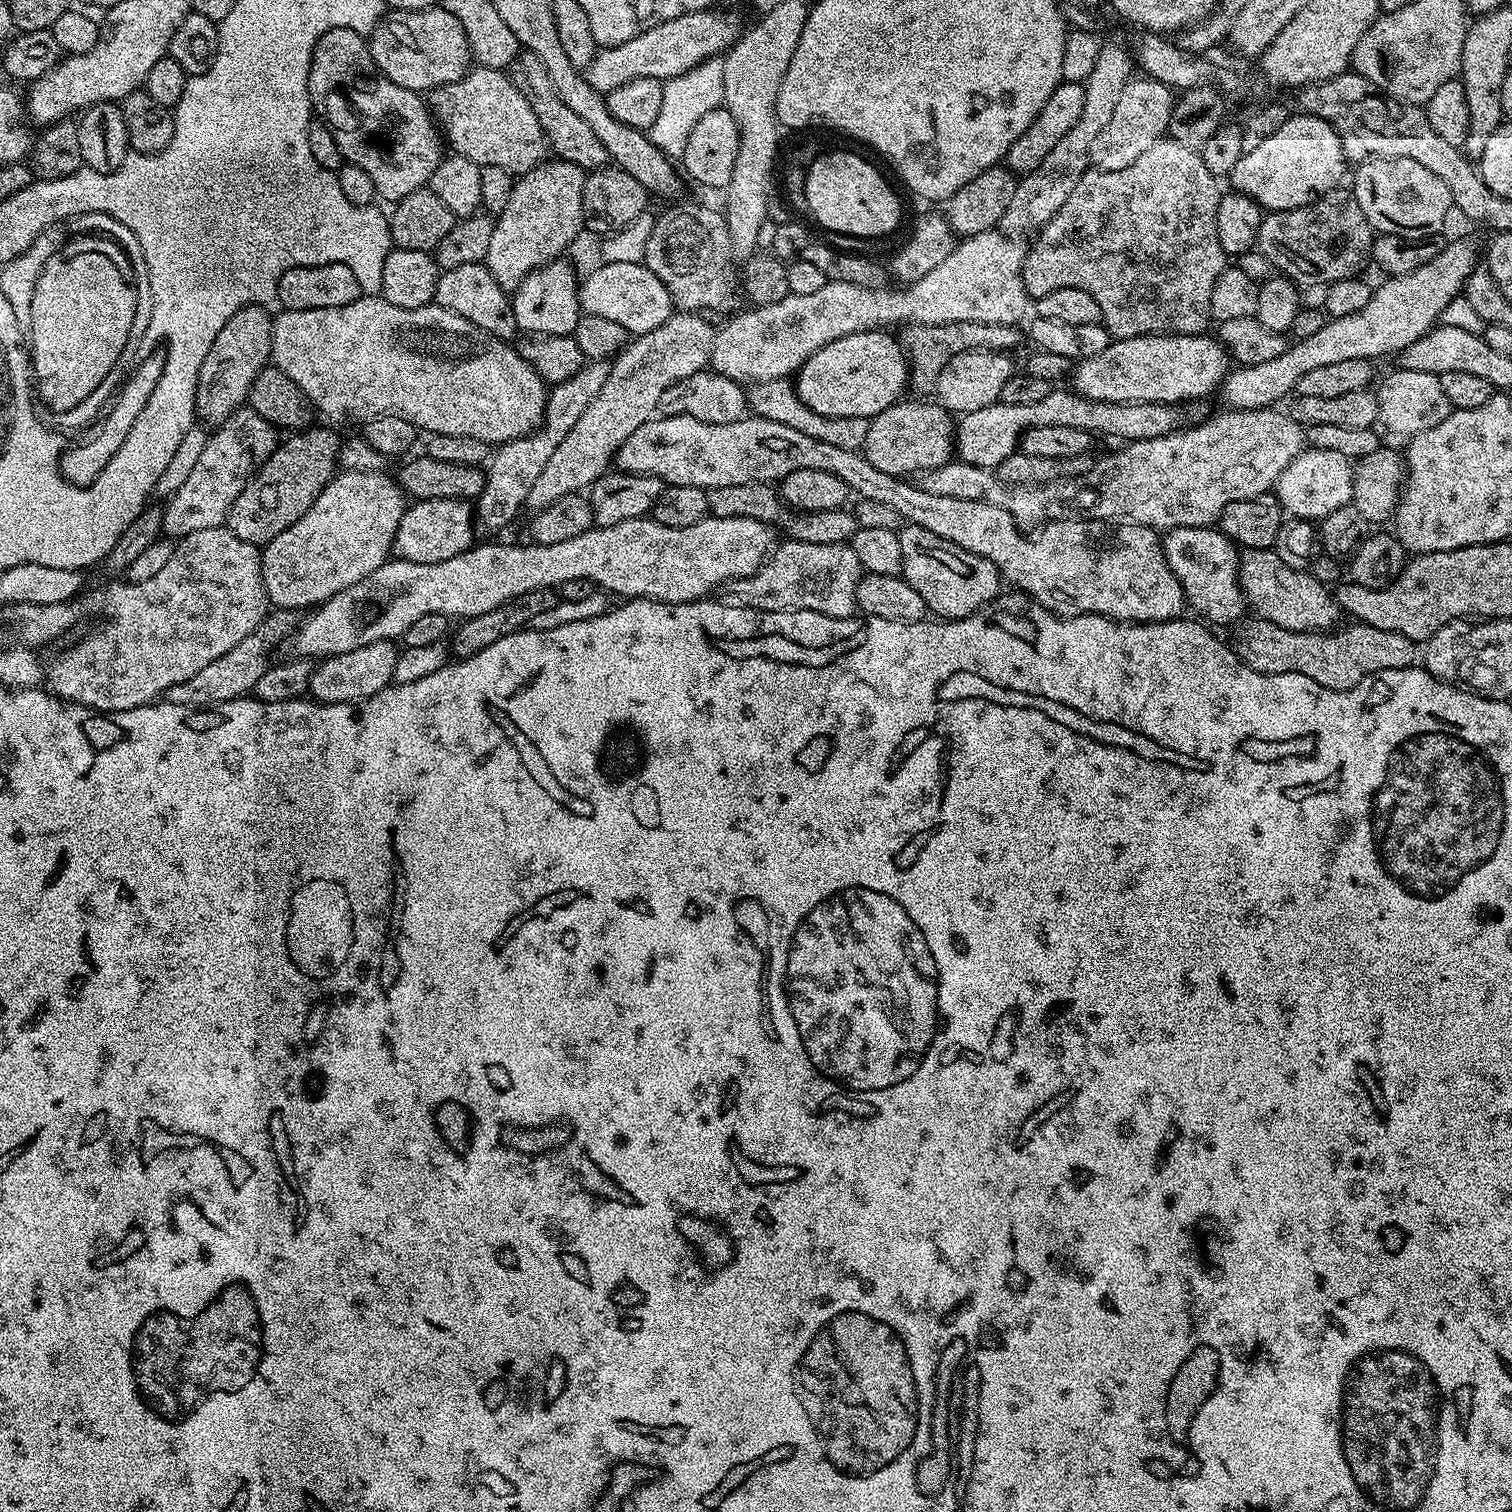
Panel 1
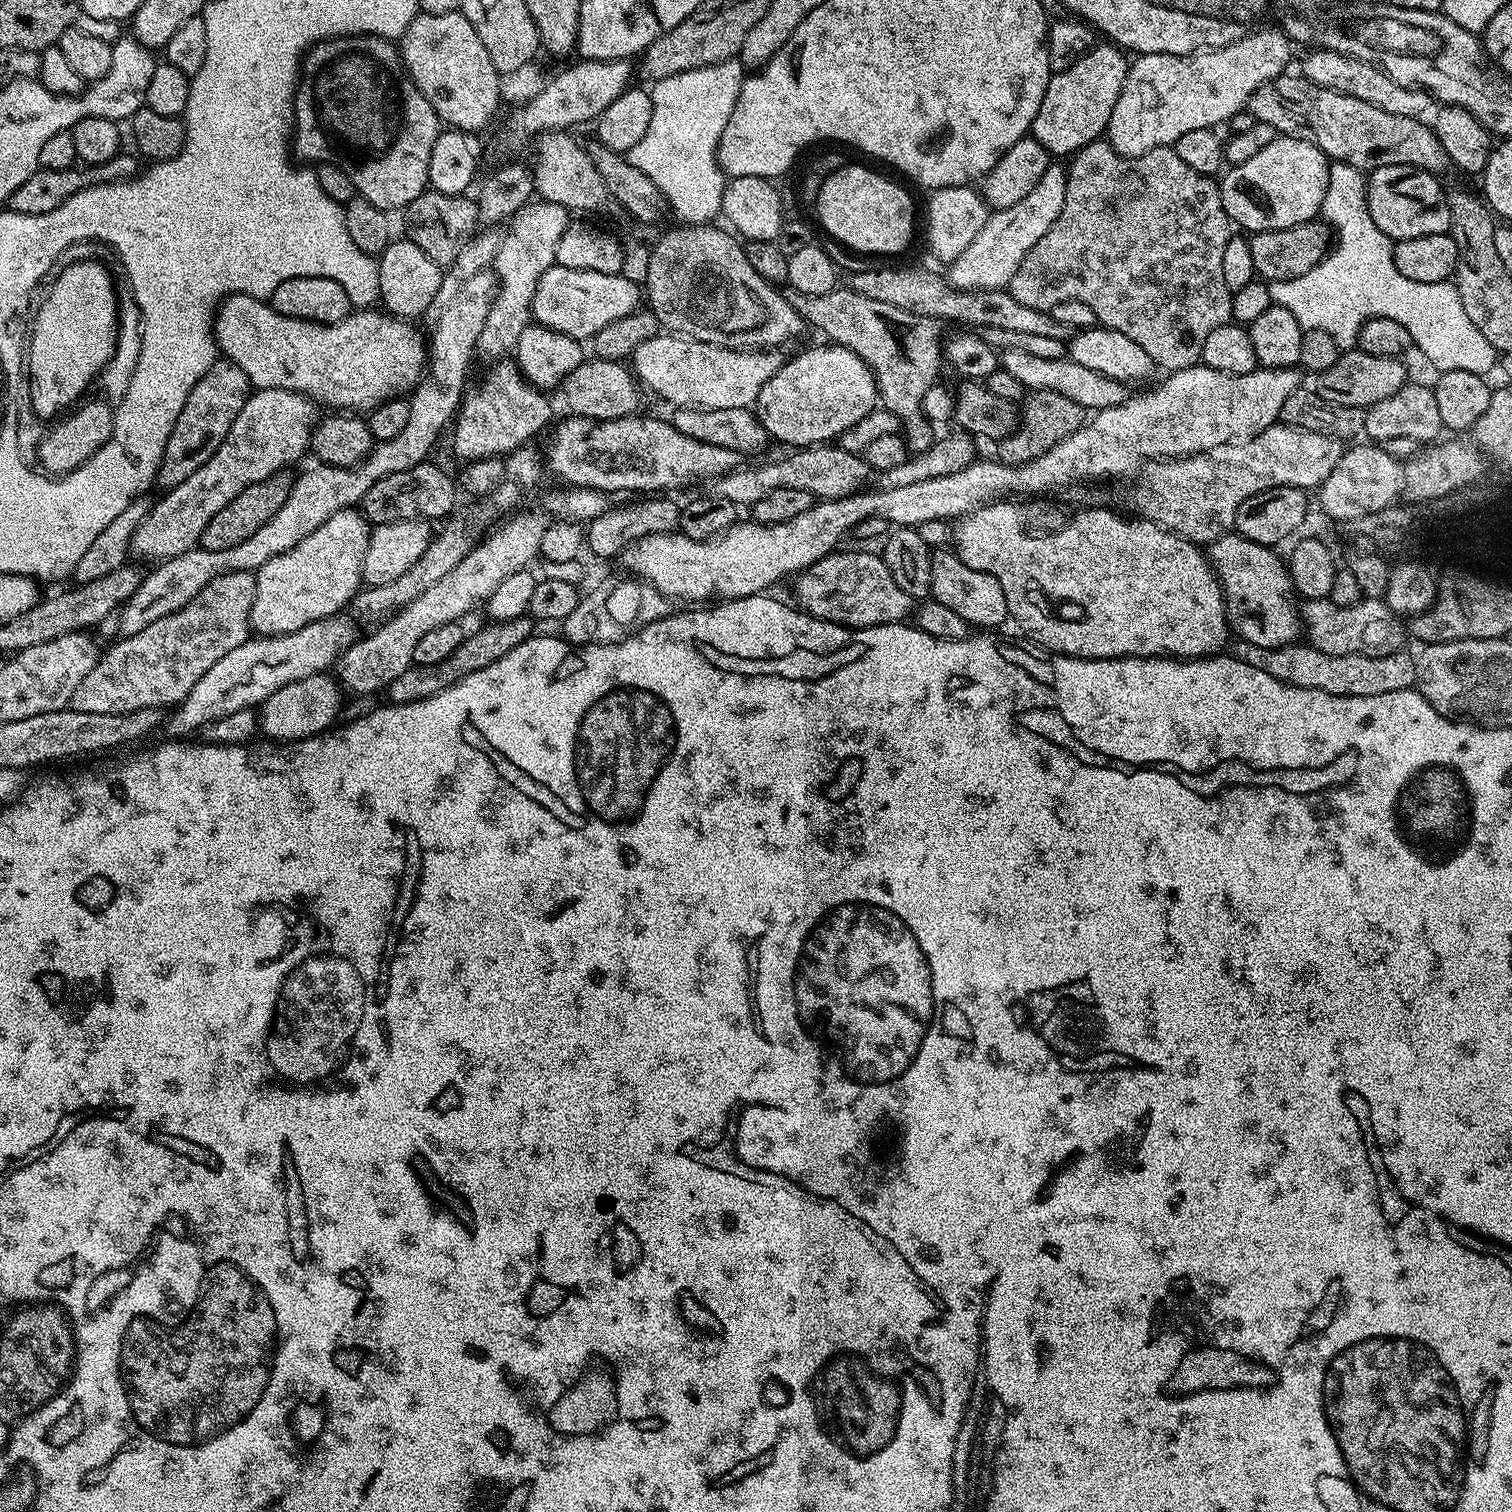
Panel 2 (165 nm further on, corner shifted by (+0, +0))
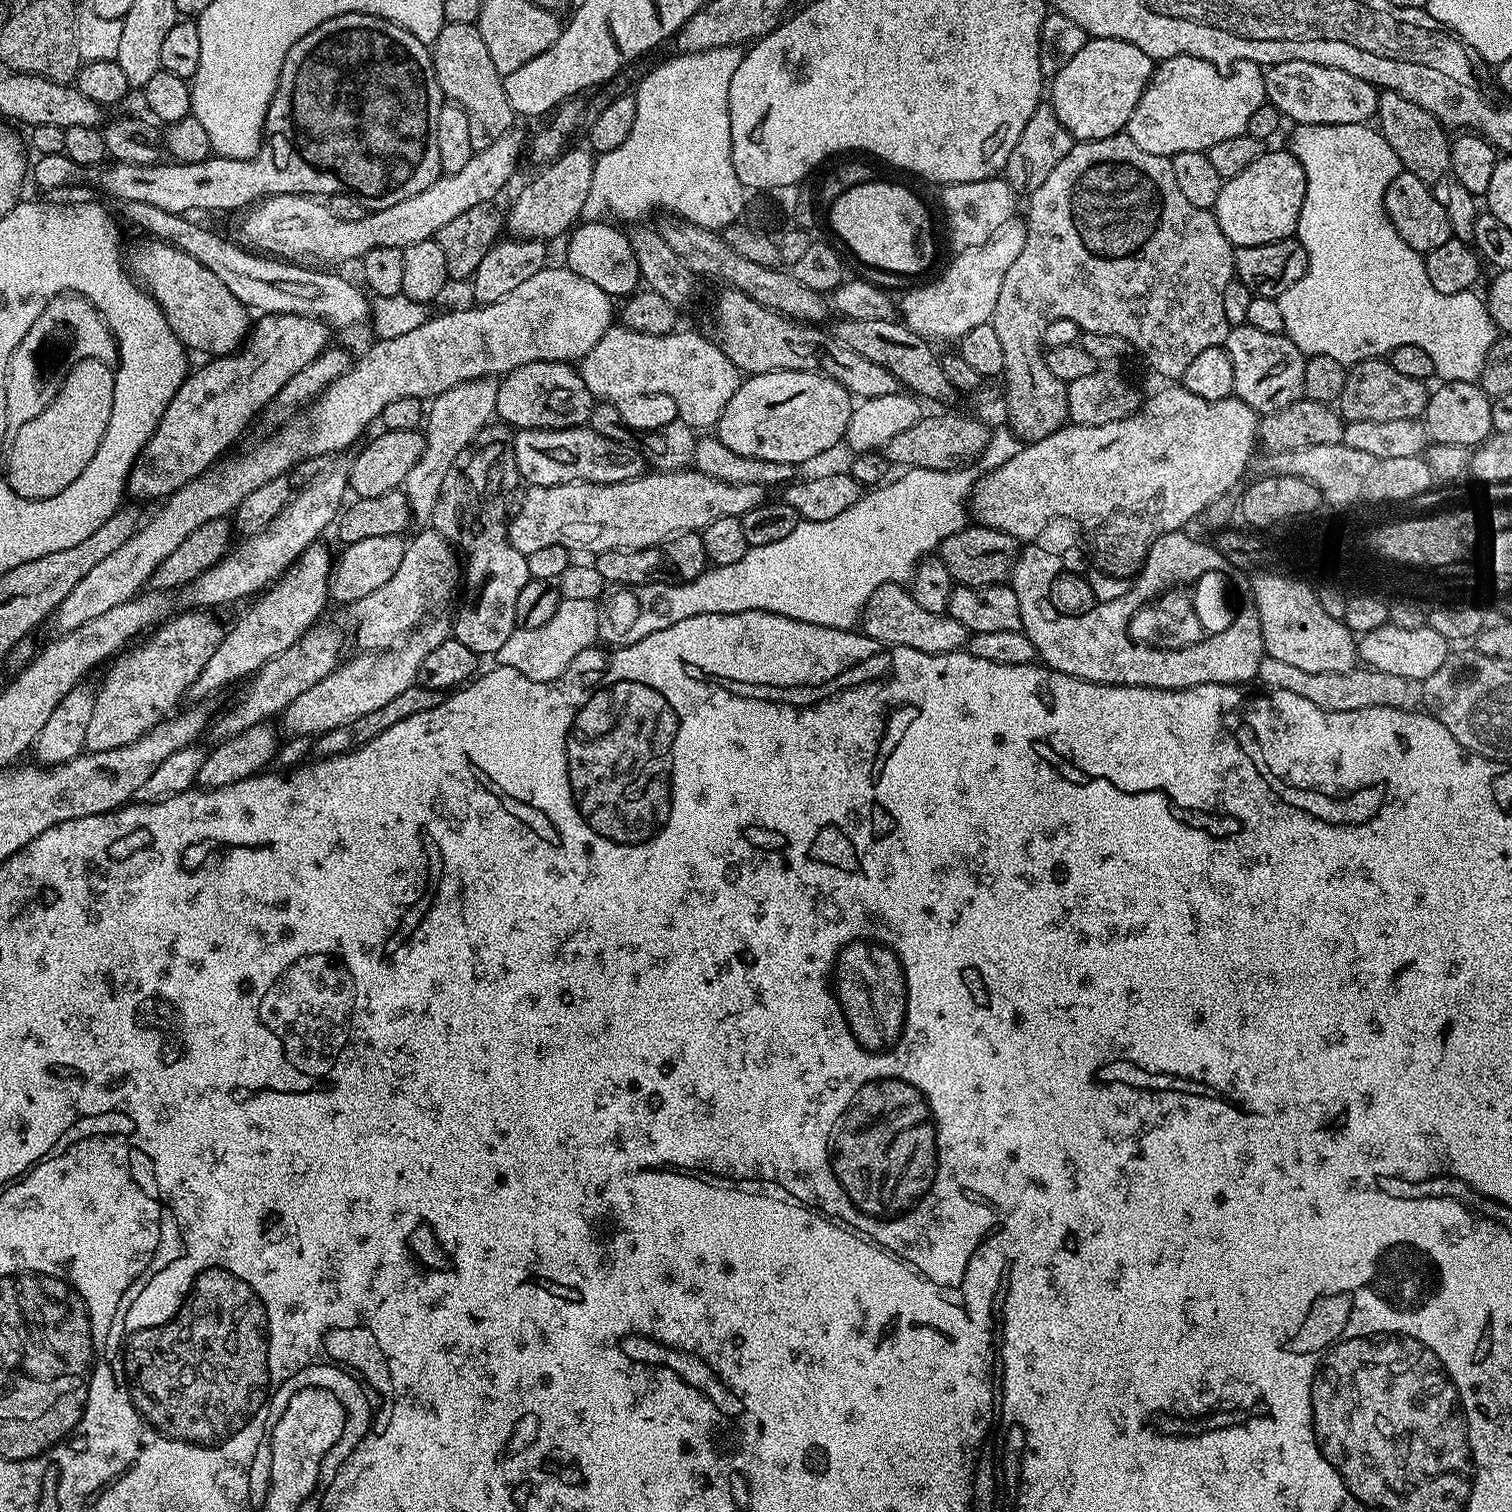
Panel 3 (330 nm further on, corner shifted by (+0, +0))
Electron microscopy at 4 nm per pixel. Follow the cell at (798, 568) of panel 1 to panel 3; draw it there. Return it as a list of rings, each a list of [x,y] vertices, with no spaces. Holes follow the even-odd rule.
[[[883,584],[878,586],[878,590],[874,590],[864,607],[862,632],[871,640],[877,640],[889,648],[910,646],[926,654],[959,652],[967,645],[970,635],[968,628],[962,626],[962,622],[958,622],[953,616],[935,616],[930,614],[930,610],[922,610],[922,606],[914,602],[911,591],[898,584]]]

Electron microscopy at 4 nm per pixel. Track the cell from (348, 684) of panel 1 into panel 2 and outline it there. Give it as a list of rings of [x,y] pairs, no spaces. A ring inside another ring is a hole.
[[[327,671],[313,676],[302,676],[299,680],[284,684],[282,690],[268,693],[262,701],[262,732],[272,742],[291,742],[305,740],[327,732],[340,720],[340,709],[346,703],[346,696],[340,693],[342,684],[335,675]]]

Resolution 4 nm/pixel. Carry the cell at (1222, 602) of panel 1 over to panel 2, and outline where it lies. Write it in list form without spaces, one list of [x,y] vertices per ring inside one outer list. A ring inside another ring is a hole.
[[[1239,534],[1220,536],[1206,548],[1208,562],[1224,592],[1229,629],[1239,639],[1263,648],[1286,646],[1302,632],[1297,609],[1292,609],[1294,589],[1285,561],[1281,557],[1279,560],[1272,552],[1275,551],[1269,545],[1250,542],[1250,538]]]

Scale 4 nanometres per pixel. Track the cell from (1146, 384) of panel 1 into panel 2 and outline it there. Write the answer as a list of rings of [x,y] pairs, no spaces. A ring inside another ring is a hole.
[[[1013,348],[1003,353],[1002,368],[1003,371],[1014,374],[1014,378],[1022,382],[1025,390],[1062,394],[1062,398],[1070,398],[1070,402],[1081,404],[1086,410],[1113,408],[1125,403],[1130,396],[1129,389],[1124,384],[1103,376],[1097,370],[1080,366],[1069,358],[1034,358],[1034,354],[1026,354],[1026,350]]]

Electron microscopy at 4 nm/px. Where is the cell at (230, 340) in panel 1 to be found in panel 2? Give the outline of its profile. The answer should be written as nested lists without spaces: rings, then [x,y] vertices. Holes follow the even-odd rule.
[[[217,358],[198,378],[194,390],[190,390],[190,398],[186,398],[186,406],[182,406],[182,414],[178,414],[178,422],[174,422],[174,430],[166,442],[164,457],[156,475],[156,484],[169,490],[184,482],[198,466],[204,466],[234,426],[234,418],[238,418],[238,410],[246,406],[254,389],[248,376],[233,360]]]

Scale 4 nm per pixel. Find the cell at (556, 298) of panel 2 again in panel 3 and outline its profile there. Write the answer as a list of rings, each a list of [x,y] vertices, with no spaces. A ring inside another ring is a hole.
[[[546,266],[538,270],[538,274],[526,278],[515,290],[510,290],[506,298],[502,298],[493,304],[480,304],[476,308],[460,308],[457,312],[444,312],[441,316],[433,315],[422,326],[410,330],[410,334],[398,334],[398,338],[389,340],[377,339],[364,352],[360,361],[353,363],[347,372],[325,388],[311,404],[307,405],[308,417],[304,421],[296,420],[288,424],[284,432],[272,436],[269,440],[260,440],[253,448],[245,450],[241,456],[233,460],[225,459],[219,466],[179,488],[175,494],[167,497],[162,507],[152,520],[137,529],[135,535],[129,539],[114,554],[108,555],[98,566],[93,566],[86,578],[66,594],[66,598],[56,609],[54,621],[60,627],[61,633],[74,630],[94,618],[98,614],[106,614],[106,610],[114,610],[114,606],[122,606],[122,602],[139,596],[142,589],[151,581],[154,570],[166,558],[166,554],[172,554],[178,548],[179,543],[211,520],[219,520],[235,513],[236,507],[258,486],[266,486],[274,478],[291,473],[291,468],[299,460],[307,456],[324,456],[327,452],[340,452],[348,448],[368,427],[379,421],[382,410],[386,405],[394,402],[394,398],[418,398],[427,401],[429,398],[441,396],[446,390],[450,390],[466,382],[467,380],[482,380],[485,378],[500,378],[513,372],[518,366],[526,366],[530,362],[579,362],[584,355],[613,327],[612,304],[613,297],[606,294],[606,290],[594,286],[594,282],[586,282],[578,273],[572,272],[567,266],[552,268]]]

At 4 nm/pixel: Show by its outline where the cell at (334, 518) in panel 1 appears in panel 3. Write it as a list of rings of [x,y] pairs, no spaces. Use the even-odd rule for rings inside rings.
[[[320,542],[309,545],[279,580],[248,604],[253,603],[237,618],[236,625],[225,631],[218,650],[210,654],[210,662],[206,662],[202,674],[189,686],[186,693],[189,701],[204,702],[200,700],[222,691],[239,676],[251,677],[267,660],[294,646],[319,621],[316,619],[330,604],[330,581],[334,571],[334,556],[322,545]]]

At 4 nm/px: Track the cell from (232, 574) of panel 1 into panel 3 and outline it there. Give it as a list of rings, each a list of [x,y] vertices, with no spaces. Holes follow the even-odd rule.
[[[184,610],[181,616],[165,619],[140,642],[145,644],[137,643],[120,658],[125,660],[117,659],[111,665],[113,668],[109,670],[104,685],[95,693],[94,710],[86,729],[84,747],[87,751],[105,752],[130,746],[165,719],[180,699],[185,699],[189,686],[198,674],[202,674],[202,668],[210,662],[210,654],[218,650],[226,631],[225,625],[220,625],[207,614],[204,610]]]

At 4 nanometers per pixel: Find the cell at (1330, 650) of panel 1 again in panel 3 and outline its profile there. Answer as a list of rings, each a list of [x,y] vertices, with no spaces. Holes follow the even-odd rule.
[[[1266,654],[1260,659],[1258,680],[1259,683],[1265,684],[1263,686],[1265,689],[1290,690],[1290,694],[1299,694],[1301,698],[1314,702],[1314,706],[1322,706],[1322,710],[1327,712],[1333,712],[1334,710],[1366,710],[1370,706],[1390,706],[1410,712],[1419,709],[1422,704],[1421,681],[1402,678],[1398,674],[1382,674],[1378,670],[1367,666],[1357,666],[1351,672],[1339,672],[1338,674],[1309,674],[1306,670],[1298,670],[1298,666],[1281,662],[1279,658],[1270,658]]]

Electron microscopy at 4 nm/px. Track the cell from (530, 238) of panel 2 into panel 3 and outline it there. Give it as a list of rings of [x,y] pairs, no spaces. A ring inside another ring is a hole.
[[[492,378],[467,380],[431,401],[426,412],[424,452],[418,462],[414,462],[410,474],[406,474],[402,485],[402,491],[407,494],[408,504],[412,507],[413,517],[432,517],[438,494],[442,490],[442,478],[446,478],[446,470],[450,470],[454,461],[461,459],[464,453],[469,451],[471,444],[468,443],[493,423],[491,420],[496,416],[497,402],[498,384]]]

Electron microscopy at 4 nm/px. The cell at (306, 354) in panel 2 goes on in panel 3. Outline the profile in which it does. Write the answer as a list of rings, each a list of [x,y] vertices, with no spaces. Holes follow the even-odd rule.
[[[144,242],[132,253],[127,253],[130,275],[143,291],[156,299],[170,330],[193,353],[209,352],[209,357],[230,356],[245,343],[250,332],[249,309],[245,308],[211,270],[206,270],[202,262],[190,258],[181,248],[163,242]]]

